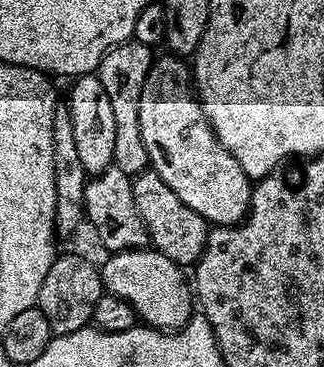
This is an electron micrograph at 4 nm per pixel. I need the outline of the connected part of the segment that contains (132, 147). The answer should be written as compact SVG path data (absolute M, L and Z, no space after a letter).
M136 40L121 42L117 46L110 48L103 56L103 60L97 65L95 71L97 78L103 84L103 92L111 100L111 112L115 115L115 152L113 153L113 165L119 168L119 172L127 172L130 176L142 174L150 169L147 148L143 145L143 132L139 132L139 96L143 88L143 80L147 72L153 67L155 54L150 47Z

